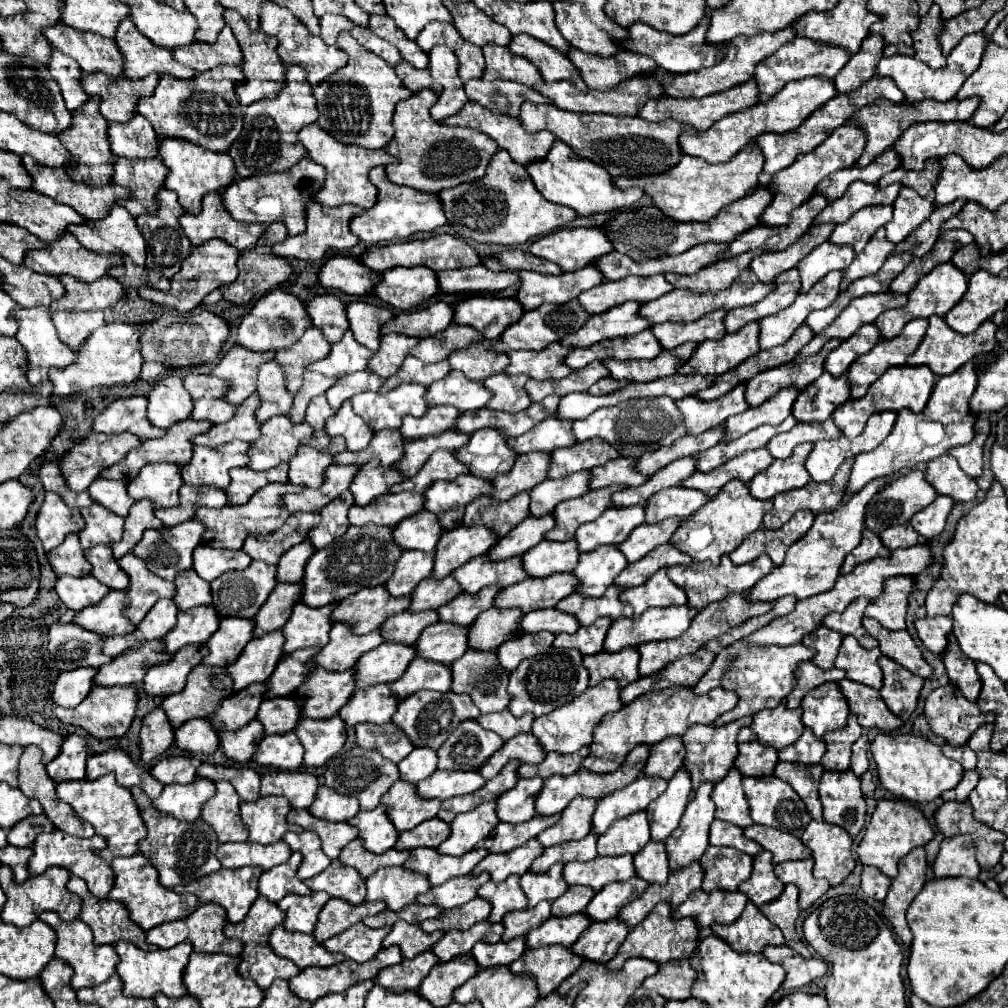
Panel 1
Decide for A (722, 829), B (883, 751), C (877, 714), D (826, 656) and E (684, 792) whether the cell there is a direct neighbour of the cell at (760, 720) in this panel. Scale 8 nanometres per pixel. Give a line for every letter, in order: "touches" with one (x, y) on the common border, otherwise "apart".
A: apart
B: apart
C: apart
D: apart
E: apart

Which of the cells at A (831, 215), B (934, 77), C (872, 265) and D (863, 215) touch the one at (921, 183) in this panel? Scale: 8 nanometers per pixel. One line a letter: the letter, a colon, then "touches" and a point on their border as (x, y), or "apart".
A: touches (889, 185)
B: apart
C: apart
D: apart

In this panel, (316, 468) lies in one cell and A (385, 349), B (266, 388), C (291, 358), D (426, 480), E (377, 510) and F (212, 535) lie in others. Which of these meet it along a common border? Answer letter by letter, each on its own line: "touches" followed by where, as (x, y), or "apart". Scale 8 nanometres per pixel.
A: apart
B: apart
C: apart
D: apart
E: apart
F: touches (294, 484)

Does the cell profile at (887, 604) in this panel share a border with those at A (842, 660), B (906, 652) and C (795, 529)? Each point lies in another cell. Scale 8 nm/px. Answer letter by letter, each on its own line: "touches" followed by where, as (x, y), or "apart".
A: apart
B: touches (883, 625)
C: apart

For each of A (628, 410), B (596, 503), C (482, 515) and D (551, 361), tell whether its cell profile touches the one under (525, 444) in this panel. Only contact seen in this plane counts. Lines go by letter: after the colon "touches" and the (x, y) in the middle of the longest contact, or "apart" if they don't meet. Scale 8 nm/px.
A: touches (572, 432)
B: apart
C: apart
D: apart

